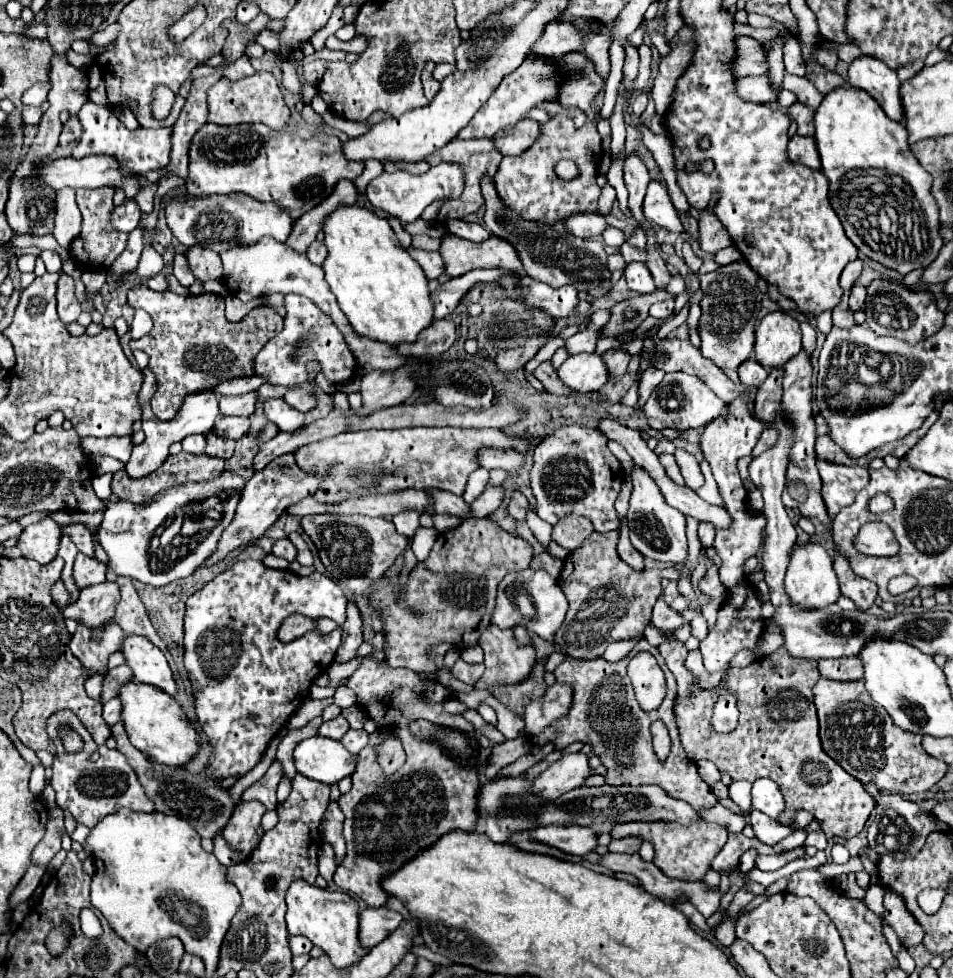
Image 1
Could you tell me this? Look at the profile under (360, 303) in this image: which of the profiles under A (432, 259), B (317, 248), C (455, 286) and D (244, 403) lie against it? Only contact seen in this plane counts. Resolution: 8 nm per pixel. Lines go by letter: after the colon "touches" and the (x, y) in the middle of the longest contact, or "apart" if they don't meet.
A: touches (418, 263)
B: touches (326, 252)
C: touches (432, 304)
D: apart

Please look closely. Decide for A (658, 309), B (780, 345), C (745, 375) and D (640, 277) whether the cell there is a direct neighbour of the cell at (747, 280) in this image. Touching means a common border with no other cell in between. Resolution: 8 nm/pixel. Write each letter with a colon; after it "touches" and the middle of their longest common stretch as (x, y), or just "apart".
A: apart
B: touches (754, 340)
C: touches (743, 361)
D: apart

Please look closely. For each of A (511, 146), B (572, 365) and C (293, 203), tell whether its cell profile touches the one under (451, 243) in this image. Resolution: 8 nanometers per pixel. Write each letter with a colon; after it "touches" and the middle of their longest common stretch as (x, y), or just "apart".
A: apart
B: apart
C: apart

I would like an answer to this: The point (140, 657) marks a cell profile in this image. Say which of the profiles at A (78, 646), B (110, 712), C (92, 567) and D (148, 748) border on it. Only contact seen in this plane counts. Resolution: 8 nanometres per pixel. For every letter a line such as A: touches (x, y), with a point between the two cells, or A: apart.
A: touches (121, 642)
B: apart
C: apart
D: touches (154, 685)

